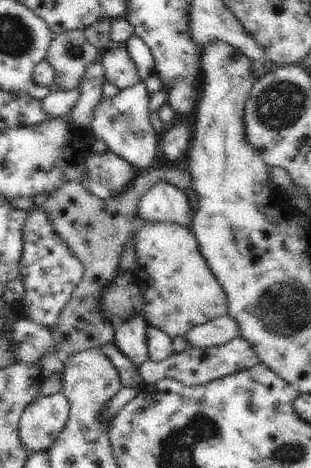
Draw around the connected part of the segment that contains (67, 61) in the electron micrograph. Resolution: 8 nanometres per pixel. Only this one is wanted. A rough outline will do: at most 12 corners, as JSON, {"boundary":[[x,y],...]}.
{"boundary":[[82,28],[56,35],[45,58],[52,88],[78,87],[101,53]]}

